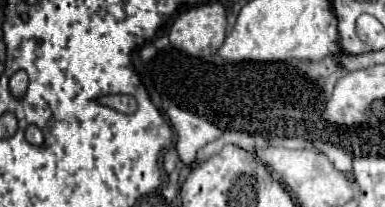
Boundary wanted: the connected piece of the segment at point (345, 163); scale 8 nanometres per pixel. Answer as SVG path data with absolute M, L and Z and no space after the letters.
M312 141L312 145L314 145L320 153L324 153L324 155L328 157L328 161L330 161L340 173L344 173L348 179L352 179L352 157L350 157L350 155L346 155L340 147L334 147L334 145L326 143L326 141Z

